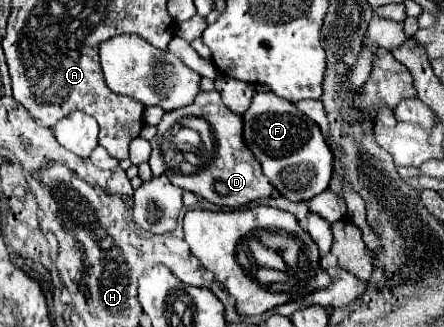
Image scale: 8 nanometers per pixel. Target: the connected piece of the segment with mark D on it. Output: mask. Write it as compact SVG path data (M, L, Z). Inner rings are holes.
M200 91L194 99L192 105L180 107L174 111L164 113L162 121L156 125L158 133L150 139L152 145L152 155L150 155L150 167L152 173L158 175L168 175L170 183L176 187L182 187L184 191L192 191L210 203L216 205L226 205L226 207L244 207L256 199L270 197L272 193L272 183L266 179L262 173L262 167L256 159L252 159L252 153L244 145L242 139L242 115L236 115L234 111L228 111L224 107L220 95L216 91ZM178 117L204 117L210 123L210 133L212 133L212 153L202 155L200 151L180 151L180 147L174 147L174 131L178 131Z

